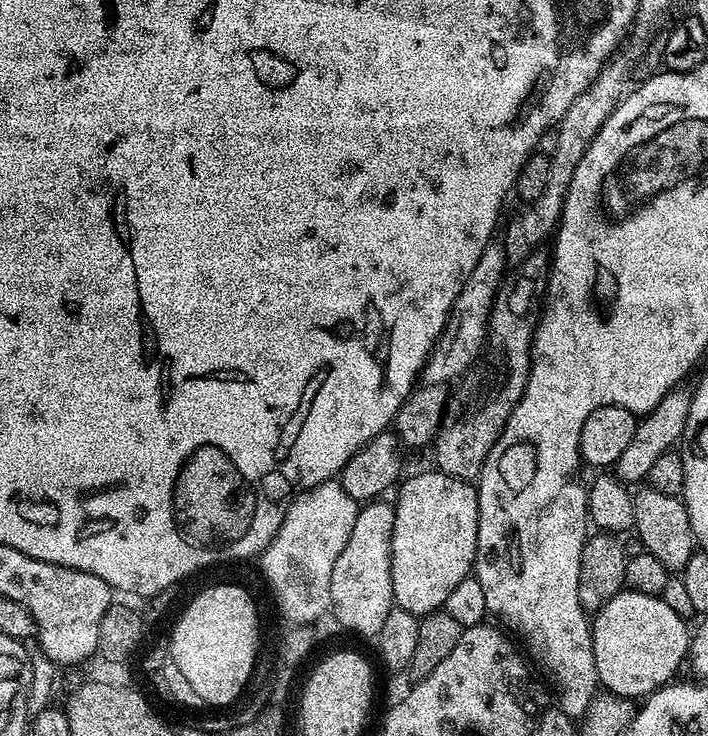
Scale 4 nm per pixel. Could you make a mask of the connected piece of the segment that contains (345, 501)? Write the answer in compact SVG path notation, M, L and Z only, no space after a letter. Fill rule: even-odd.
M337 479L305 489L289 503L286 518L279 527L278 534L258 557L260 568L264 571L264 576L274 592L278 608L287 621L287 625L313 625L325 613L329 613L332 604L330 577L339 555L342 554L342 550L346 548L346 544L350 540L350 533L354 530L359 509L359 501L351 498Z

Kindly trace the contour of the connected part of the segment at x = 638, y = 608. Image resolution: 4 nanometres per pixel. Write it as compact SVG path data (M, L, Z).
M621 590L614 594L598 612L595 613L594 619L590 624L592 630L592 649L594 650L594 662L596 663L596 679L607 691L613 692L615 696L626 696L629 698L647 698L652 695L658 688L665 687L669 682L668 679L675 674L680 668L680 663L685 663L686 657L690 652L690 628L689 625L678 614L674 614L674 610L670 610L670 606L666 606L666 602L660 596L651 596L650 594L642 594L631 590Z

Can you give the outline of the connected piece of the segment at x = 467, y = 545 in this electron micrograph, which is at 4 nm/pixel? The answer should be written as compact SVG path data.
M439 470L431 471L405 479L394 499L392 599L395 607L410 610L421 618L443 609L450 590L473 571L480 517L475 483L447 476Z

